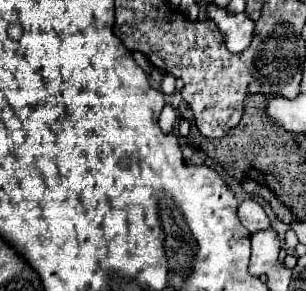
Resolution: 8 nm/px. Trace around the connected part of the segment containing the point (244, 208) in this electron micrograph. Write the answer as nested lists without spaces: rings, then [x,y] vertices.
[[[245,200],[239,204],[239,220],[251,234],[271,228],[271,222],[265,210],[255,200]]]

